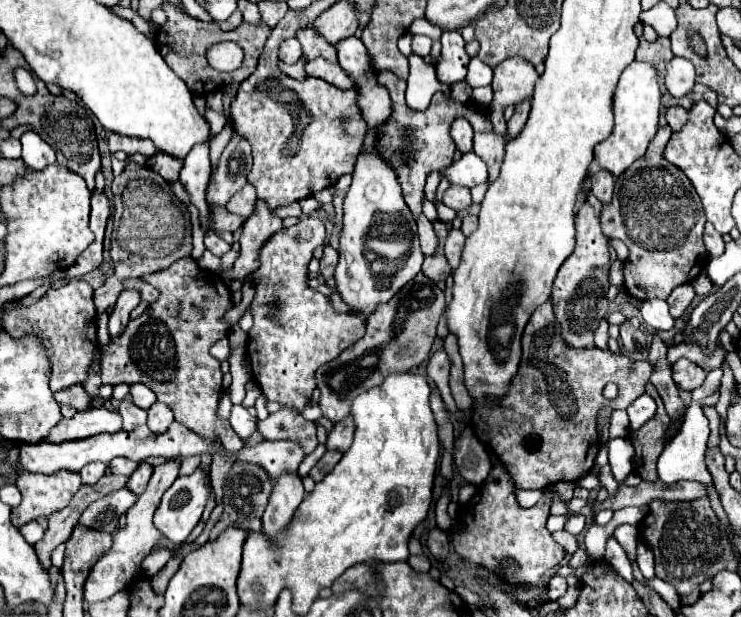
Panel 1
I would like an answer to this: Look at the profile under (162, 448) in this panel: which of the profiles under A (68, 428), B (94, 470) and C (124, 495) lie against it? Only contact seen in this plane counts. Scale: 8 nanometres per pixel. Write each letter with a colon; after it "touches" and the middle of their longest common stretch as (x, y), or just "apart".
A: touches (83, 437)
B: touches (90, 462)
C: apart

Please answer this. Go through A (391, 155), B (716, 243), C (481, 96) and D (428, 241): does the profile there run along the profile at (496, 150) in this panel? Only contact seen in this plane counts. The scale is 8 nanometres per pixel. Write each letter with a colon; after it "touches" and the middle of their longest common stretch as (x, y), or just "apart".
A: touches (483, 132)
B: apart
C: apart
D: apart

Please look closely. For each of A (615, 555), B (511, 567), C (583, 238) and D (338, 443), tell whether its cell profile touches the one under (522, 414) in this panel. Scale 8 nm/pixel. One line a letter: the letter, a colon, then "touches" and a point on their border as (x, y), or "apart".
A: apart
B: touches (509, 474)
C: touches (560, 332)
D: apart

